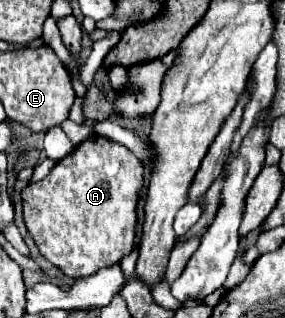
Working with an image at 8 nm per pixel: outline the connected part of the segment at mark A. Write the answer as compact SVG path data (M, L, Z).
M91 135L87 141L83 141L79 147L75 147L65 159L61 159L53 169L51 173L37 181L37 183L29 183L23 191L21 191L21 197L23 197L23 213L25 213L25 223L27 223L27 231L29 235L33 237L39 253L51 263L55 265L59 271L63 271L63 275L71 277L71 279L81 279L81 277L89 277L93 273L97 273L99 269L103 267L111 267L111 265L117 265L121 263L123 257L127 257L131 251L133 251L133 239L135 239L135 225L137 225L137 197L141 193L141 187L143 187L143 165L141 161L123 145L115 143L115 141L109 141L105 137L99 137L99 135Z

